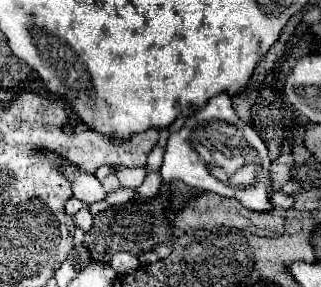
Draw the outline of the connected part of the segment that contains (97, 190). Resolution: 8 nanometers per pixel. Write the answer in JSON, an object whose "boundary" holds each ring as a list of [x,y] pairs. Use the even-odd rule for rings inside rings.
{"boundary":[[[32,150],[32,154],[36,158],[44,158],[48,160],[50,164],[54,164],[54,168],[58,168],[58,172],[70,180],[70,186],[72,186],[72,192],[78,200],[86,202],[86,204],[92,204],[92,202],[98,202],[106,196],[106,190],[102,188],[100,180],[94,176],[94,174],[88,174],[88,172],[82,172],[80,168],[76,168],[70,160],[66,160],[64,156],[60,156],[58,152],[54,150]]]}

